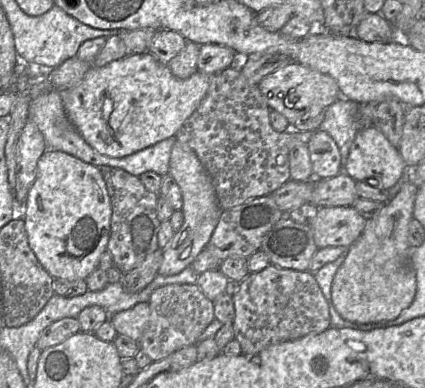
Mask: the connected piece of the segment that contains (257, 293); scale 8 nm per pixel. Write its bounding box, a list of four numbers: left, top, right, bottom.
[232,264,330,355]

